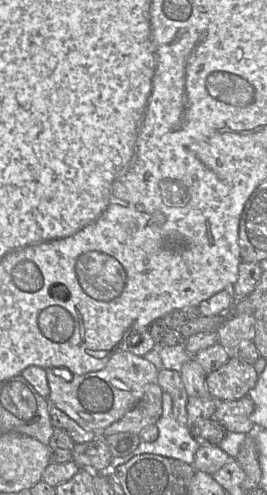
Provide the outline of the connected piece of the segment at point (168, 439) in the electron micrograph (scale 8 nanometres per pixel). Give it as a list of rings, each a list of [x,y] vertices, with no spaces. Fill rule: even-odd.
[[[163,392],[162,415],[156,422],[158,438],[154,442],[143,442],[124,457],[111,460],[111,470],[127,463],[133,457],[141,454],[156,454],[167,458],[181,460],[193,466],[195,454],[200,445],[192,437],[189,427],[181,425],[173,416],[172,398]]]

